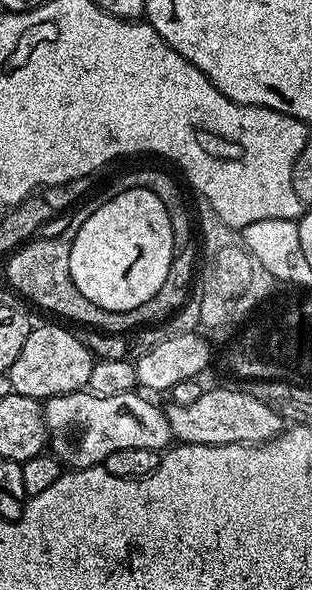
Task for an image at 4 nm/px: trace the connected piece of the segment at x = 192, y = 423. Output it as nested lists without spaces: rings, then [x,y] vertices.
[[[242,388],[210,389],[193,403],[168,404],[165,412],[169,419],[172,438],[184,445],[257,445],[278,437],[285,422],[278,411],[270,409],[261,399],[253,399]]]

